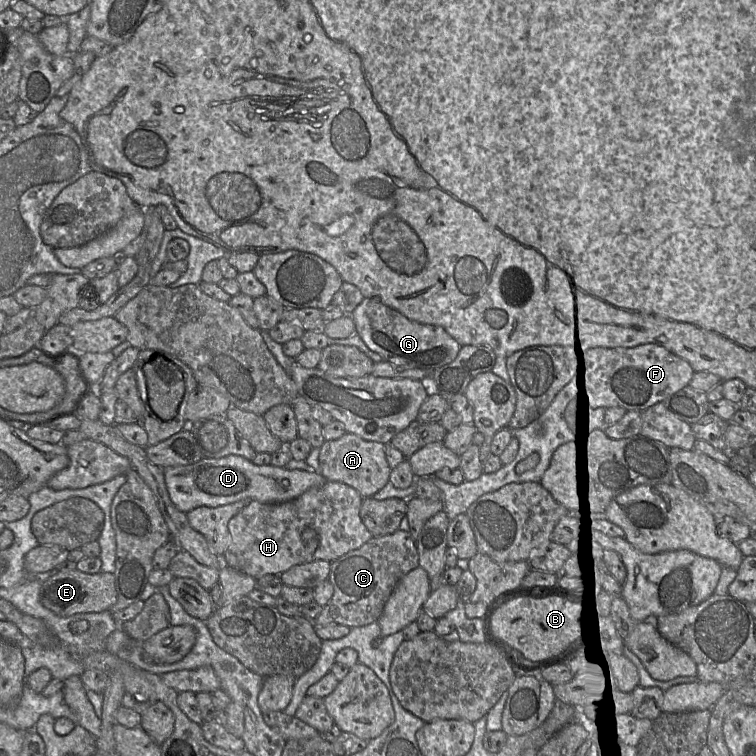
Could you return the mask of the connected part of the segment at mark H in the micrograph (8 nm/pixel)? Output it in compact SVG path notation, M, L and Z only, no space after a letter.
M326 481L299 497L281 503L262 503L250 500L228 523L231 543L223 555L223 565L237 569L256 579L266 574L280 575L295 565L324 560L332 562L346 553L360 548L373 535L360 518L363 497L352 487Z

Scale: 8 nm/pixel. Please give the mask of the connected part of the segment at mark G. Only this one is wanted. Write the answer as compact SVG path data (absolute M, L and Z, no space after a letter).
M365 298L351 313L356 333L365 345L392 364L432 371L451 363L461 345L442 327L408 319L377 298Z

